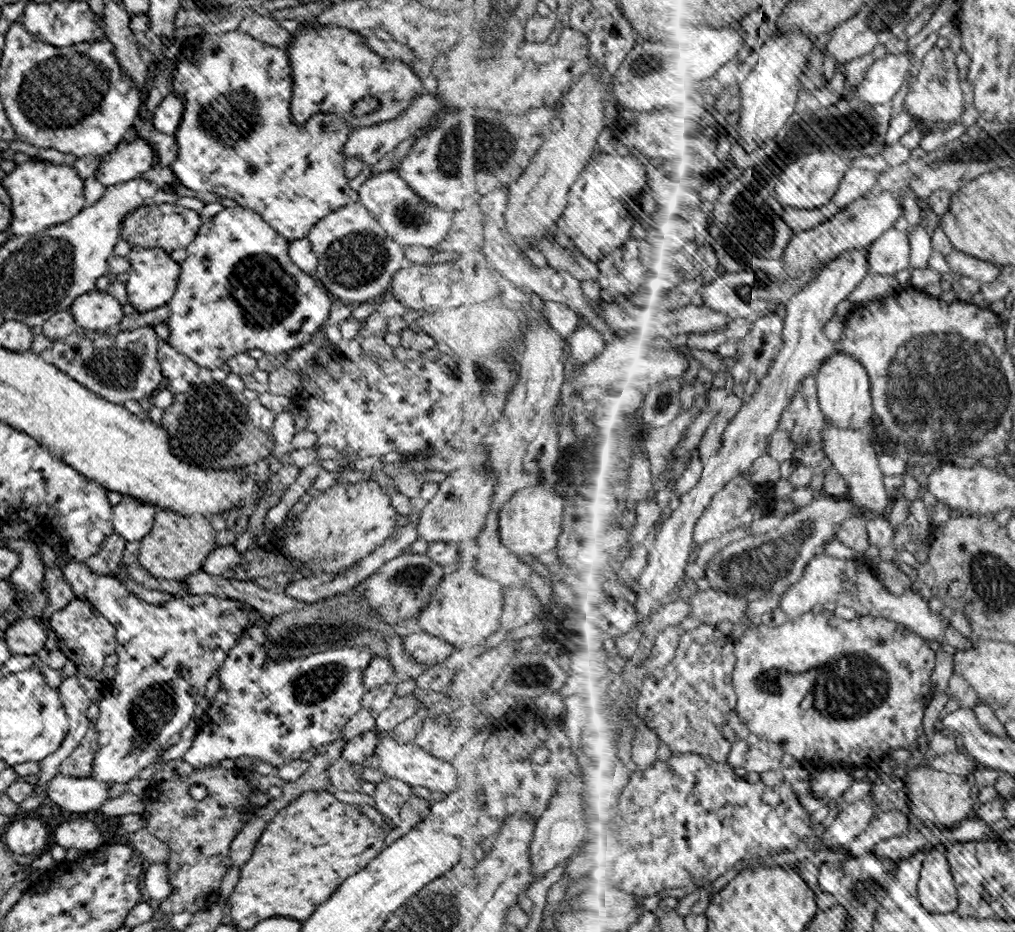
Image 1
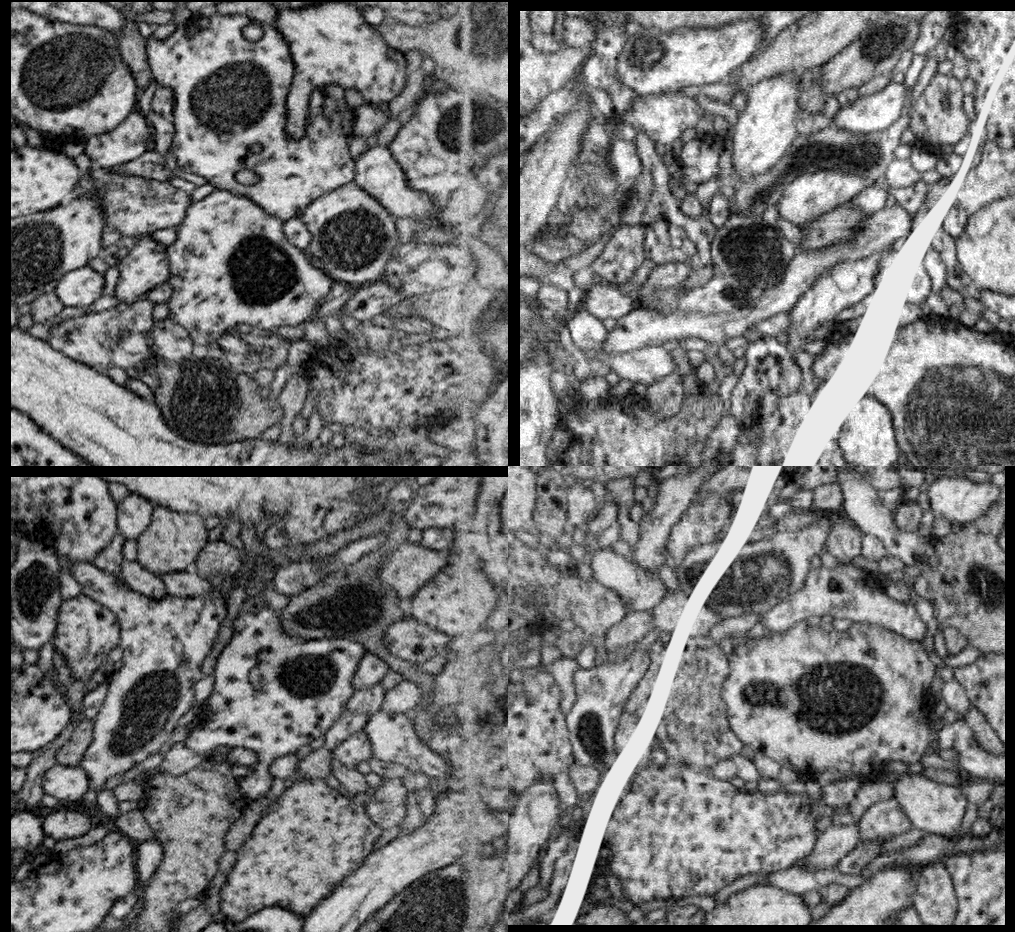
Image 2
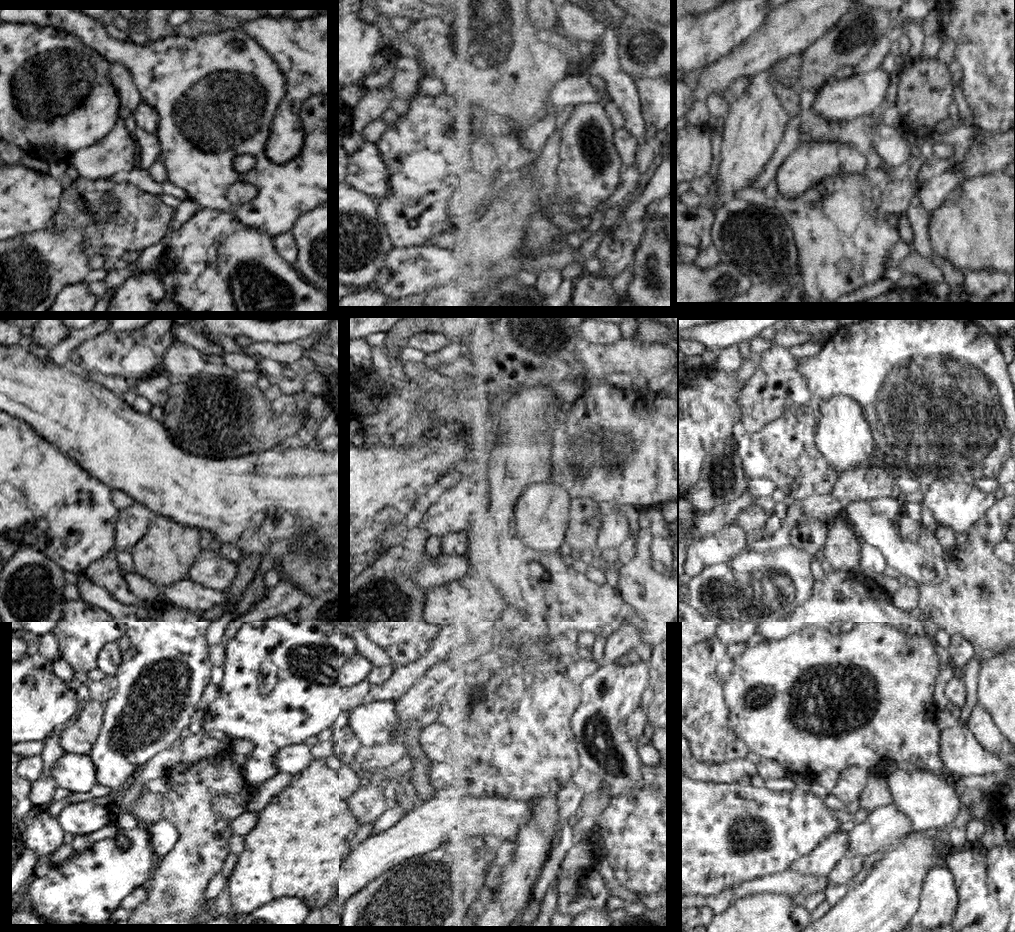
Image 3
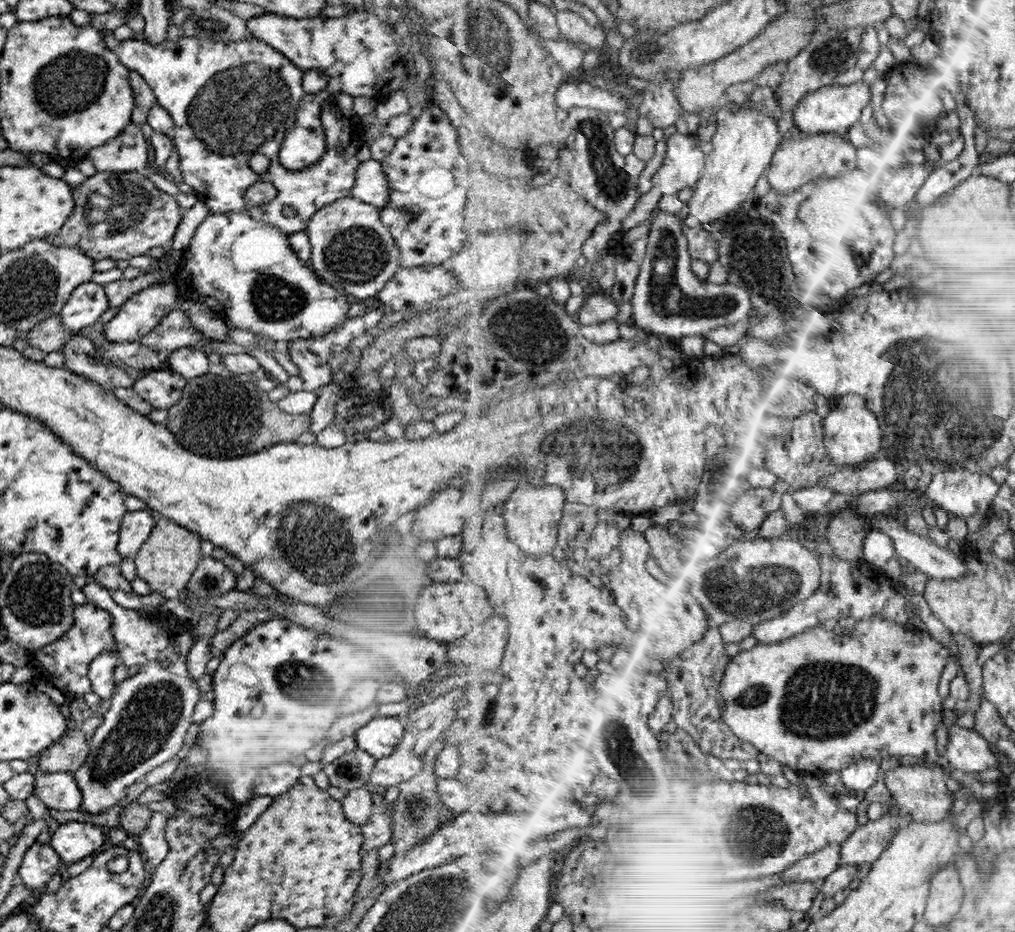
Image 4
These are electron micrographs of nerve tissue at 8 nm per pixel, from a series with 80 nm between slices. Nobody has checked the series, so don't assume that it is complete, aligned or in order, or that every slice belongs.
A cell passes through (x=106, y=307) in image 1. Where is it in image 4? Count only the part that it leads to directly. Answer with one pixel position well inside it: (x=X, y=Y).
(x=87, y=304)

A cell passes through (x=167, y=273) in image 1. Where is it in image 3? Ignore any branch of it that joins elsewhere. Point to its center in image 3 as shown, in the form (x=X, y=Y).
(x=138, y=297)

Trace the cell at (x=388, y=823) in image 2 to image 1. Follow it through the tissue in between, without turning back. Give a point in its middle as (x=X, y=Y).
(x=388, y=797)

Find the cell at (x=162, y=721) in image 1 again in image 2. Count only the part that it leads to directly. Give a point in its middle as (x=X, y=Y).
(x=163, y=642)

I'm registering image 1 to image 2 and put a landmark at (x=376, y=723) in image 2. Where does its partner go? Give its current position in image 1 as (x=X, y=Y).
(x=376, y=734)

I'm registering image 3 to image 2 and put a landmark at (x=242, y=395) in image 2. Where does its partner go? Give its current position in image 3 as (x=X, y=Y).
(x=249, y=412)

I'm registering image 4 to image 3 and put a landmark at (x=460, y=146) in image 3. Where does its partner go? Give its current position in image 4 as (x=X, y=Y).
(x=472, y=162)

